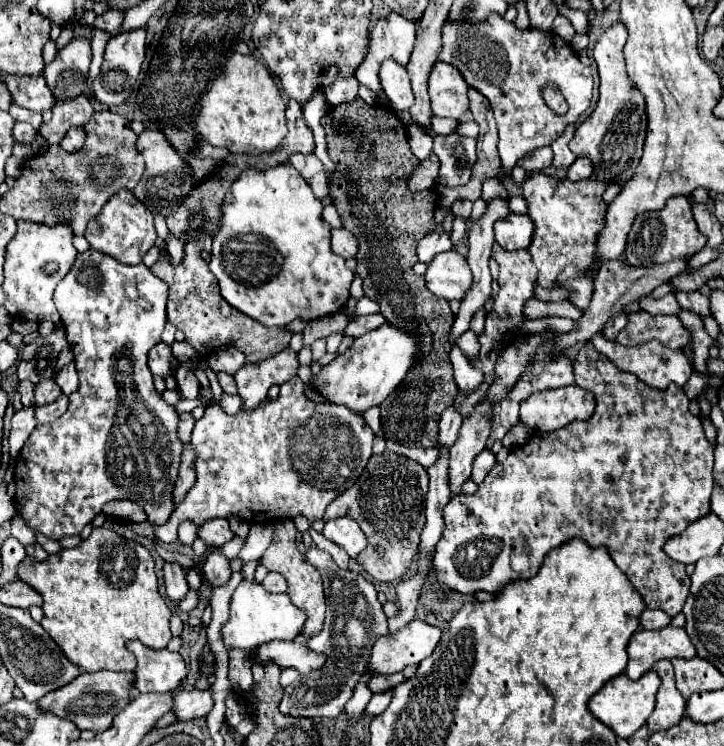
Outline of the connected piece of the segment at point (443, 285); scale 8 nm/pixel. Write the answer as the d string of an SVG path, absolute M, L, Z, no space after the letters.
M454 249L438 253L438 257L430 261L424 277L426 277L426 287L436 297L442 297L446 301L454 299L460 301L472 285L472 273L468 261Z

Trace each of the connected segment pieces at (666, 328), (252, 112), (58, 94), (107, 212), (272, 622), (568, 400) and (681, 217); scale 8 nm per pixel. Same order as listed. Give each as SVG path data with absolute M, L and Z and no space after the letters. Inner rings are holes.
M646 311L628 313L628 325L618 333L620 345L640 345L646 341L660 341L671 349L681 349L690 340L690 331L676 315L650 315Z
M234 53L222 73L212 81L208 91L202 95L198 102L199 113L195 117L193 130L200 134L200 137L214 145L214 147L224 147L230 153L248 153L248 155L260 155L264 151L276 149L282 139L286 137L286 119L284 119L284 101L280 97L280 91L276 87L274 77L270 75L270 71L254 57L250 55L240 55Z
M74 37L44 69L44 79L58 101L74 99L82 93L80 83L88 75L90 61L92 61L90 39Z
M120 189L102 207L100 215L96 215L92 223L88 223L84 237L88 239L90 247L118 259L120 263L138 265L138 263L142 263L142 257L146 255L146 251L150 247L154 247L154 241L156 241L154 215L132 195L130 189ZM132 247L134 247L134 253L128 253Z
M242 579L230 601L230 619L222 627L222 641L226 649L252 649L272 639L292 641L300 635L304 621L306 621L306 613L294 607L288 595L268 593L262 587L262 583L256 583L254 579L252 581Z
M568 385L534 393L522 401L520 421L536 431L556 431L572 421L588 421L594 413L596 399L590 391Z
M678 195L668 199L664 209L660 211L640 213L634 219L632 231L628 233L628 245L626 245L628 263L634 267L642 267L642 265L652 267L654 263L668 263L678 257L690 259L694 253L698 253L706 245L706 239L698 231L690 207L692 207L690 199L684 195Z

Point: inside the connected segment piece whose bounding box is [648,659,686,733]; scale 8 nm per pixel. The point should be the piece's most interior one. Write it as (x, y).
(670, 705)

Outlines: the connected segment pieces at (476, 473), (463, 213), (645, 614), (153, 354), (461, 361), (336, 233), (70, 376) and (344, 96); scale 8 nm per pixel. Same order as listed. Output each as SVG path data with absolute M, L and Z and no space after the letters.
M484 449L482 453L478 453L478 457L474 459L474 469L472 469L472 481L476 481L478 485L484 481L484 477L490 473L490 469L496 463L496 455L488 449Z
M460 199L460 201L456 201L456 203L452 205L452 211L454 211L454 215L456 215L456 217L462 217L462 219L470 219L472 201L464 201L464 199Z
M644 609L640 615L640 629L662 629L668 623L670 623L670 617L666 617L666 613L662 611Z
M160 341L154 349L150 349L150 353L148 353L148 367L150 367L150 371L154 375L168 377L172 373L172 363L174 363L174 357L172 357L170 345Z
M458 346L452 348L449 357L453 366L454 378L458 389L472 391L472 389L476 389L476 387L482 383L484 375L478 373L478 369L474 369L474 367L470 365Z
M344 227L332 229L332 249L334 249L334 253L342 255L344 259L354 259L356 257L356 251L358 251L358 241Z
M68 363L66 367L62 367L58 371L58 375L54 377L58 387L68 395L68 393L74 393L76 387L78 387L78 371L76 371L76 365L74 363Z
M338 77L330 89L324 89L324 95L330 105L338 105L338 101L354 101L358 97L358 85L356 77Z

